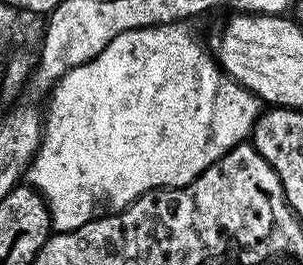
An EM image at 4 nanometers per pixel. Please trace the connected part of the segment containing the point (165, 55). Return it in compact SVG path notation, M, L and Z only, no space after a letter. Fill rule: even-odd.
M186 21L177 23L162 23L159 27L137 27L131 31L125 31L115 37L110 44L92 61L88 61L79 67L73 67L61 81L49 92L50 108L44 111L44 130L42 144L34 154L34 160L30 163L28 172L29 186L36 190L45 199L50 210L50 226L55 232L75 231L80 229L90 219L95 218L103 210L107 203L111 212L123 211L130 203L137 201L141 195L149 191L161 191L172 187L188 185L208 165L212 165L224 153L228 153L236 145L247 142L254 130L254 123L260 114L260 100L246 87L242 87L231 75L226 74L218 65L218 60L213 54L194 36L191 24Z

